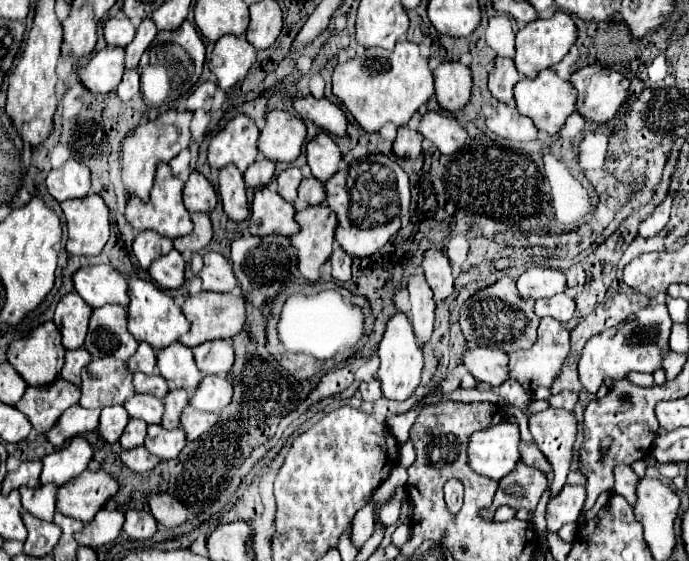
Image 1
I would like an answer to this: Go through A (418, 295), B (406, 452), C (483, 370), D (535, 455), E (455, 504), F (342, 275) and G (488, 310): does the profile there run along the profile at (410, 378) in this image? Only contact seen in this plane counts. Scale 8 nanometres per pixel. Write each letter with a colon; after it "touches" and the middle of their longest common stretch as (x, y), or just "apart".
A: touches (413, 331)
B: apart
C: apart
D: apart
E: apart
F: apart
G: apart

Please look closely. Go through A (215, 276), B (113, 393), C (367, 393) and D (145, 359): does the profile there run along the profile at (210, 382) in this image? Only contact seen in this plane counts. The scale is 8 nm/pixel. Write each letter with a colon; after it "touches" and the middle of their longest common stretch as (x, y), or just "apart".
A: apart
B: apart
C: apart
D: apart

